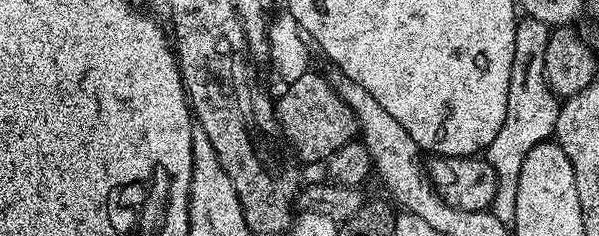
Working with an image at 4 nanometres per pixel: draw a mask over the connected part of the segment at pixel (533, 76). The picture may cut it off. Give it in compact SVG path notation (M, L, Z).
M523 18L515 26L513 70L509 78L509 102L505 110L505 122L501 122L501 130L497 130L497 138L493 138L493 142L485 150L487 165L493 170L497 181L493 203L496 209L514 209L515 199L517 198L517 178L521 174L521 166L525 163L525 154L529 154L529 150L533 150L533 146L548 143L555 134L560 101L548 86L545 78L545 46L547 45L548 35L548 25L543 24L540 20Z

